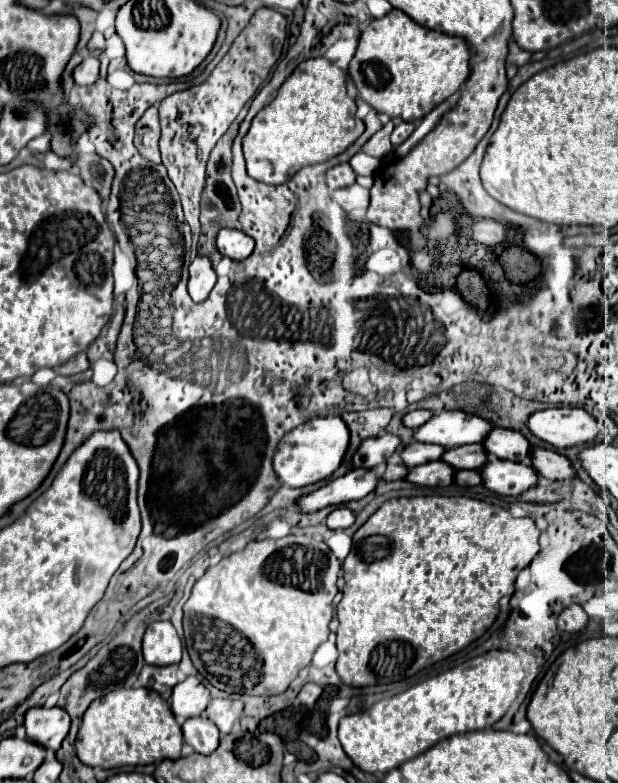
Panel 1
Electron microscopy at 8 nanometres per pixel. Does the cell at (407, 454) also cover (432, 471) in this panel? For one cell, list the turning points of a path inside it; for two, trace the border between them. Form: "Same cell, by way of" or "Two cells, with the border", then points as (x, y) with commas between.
Two cells, with the border (410, 469), (415, 468), (415, 466), (421, 464), (426, 464), (427, 462), (441, 460)

